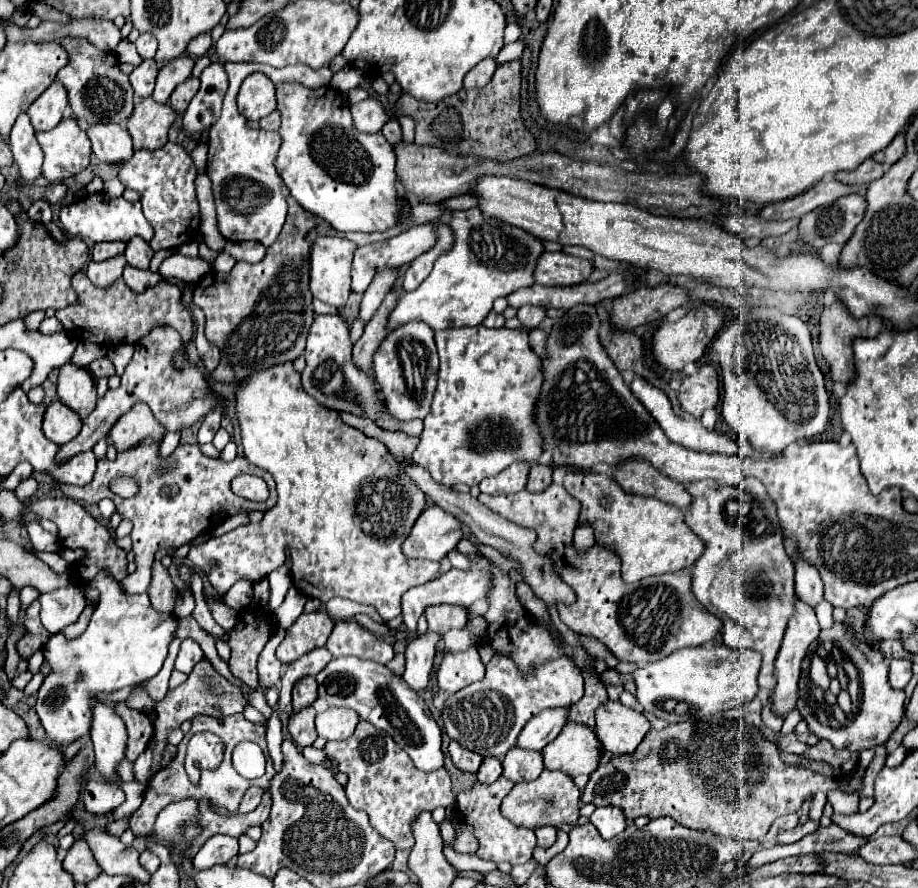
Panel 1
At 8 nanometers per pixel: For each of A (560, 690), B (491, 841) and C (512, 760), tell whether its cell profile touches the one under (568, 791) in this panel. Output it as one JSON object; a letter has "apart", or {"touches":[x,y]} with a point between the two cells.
{"A":"apart","B":{"touches":[509,819]},"C":{"touches":[531,780]}}

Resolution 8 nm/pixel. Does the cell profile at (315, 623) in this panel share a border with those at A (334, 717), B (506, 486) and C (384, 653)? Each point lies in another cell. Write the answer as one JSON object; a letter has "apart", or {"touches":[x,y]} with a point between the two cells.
{"A":"apart","B":"apart","C":{"touches":[330,633]}}

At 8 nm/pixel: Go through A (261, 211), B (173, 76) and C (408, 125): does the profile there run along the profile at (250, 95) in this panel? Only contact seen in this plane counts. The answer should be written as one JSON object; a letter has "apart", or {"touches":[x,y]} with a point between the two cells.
{"A":{"touches":[241,84]},"B":"apart","C":"apart"}

